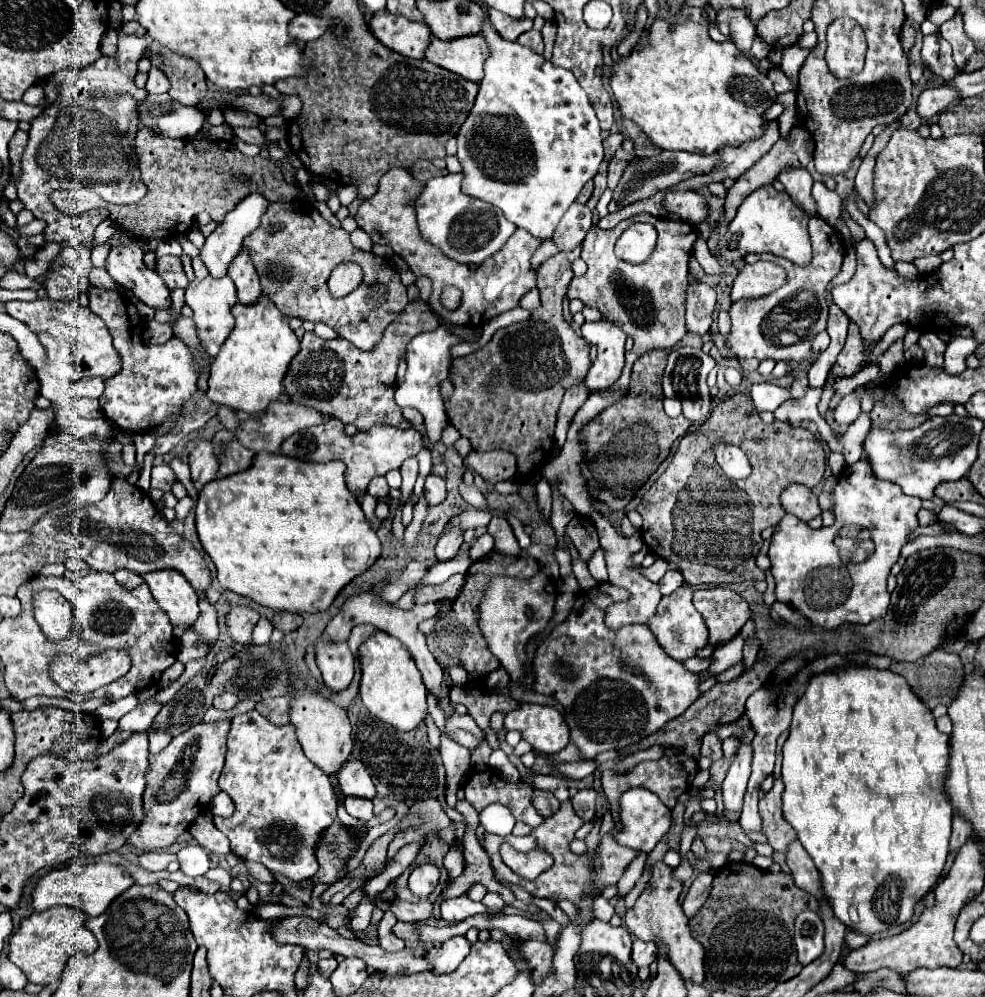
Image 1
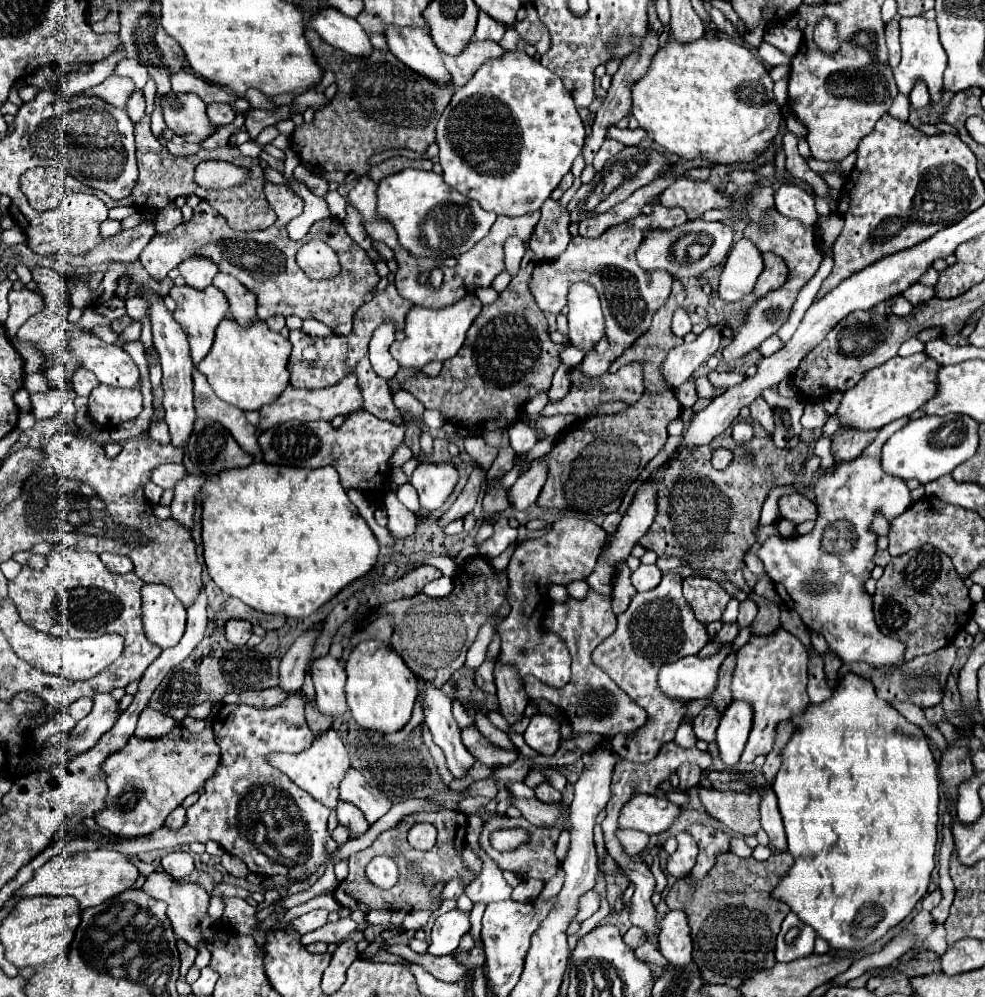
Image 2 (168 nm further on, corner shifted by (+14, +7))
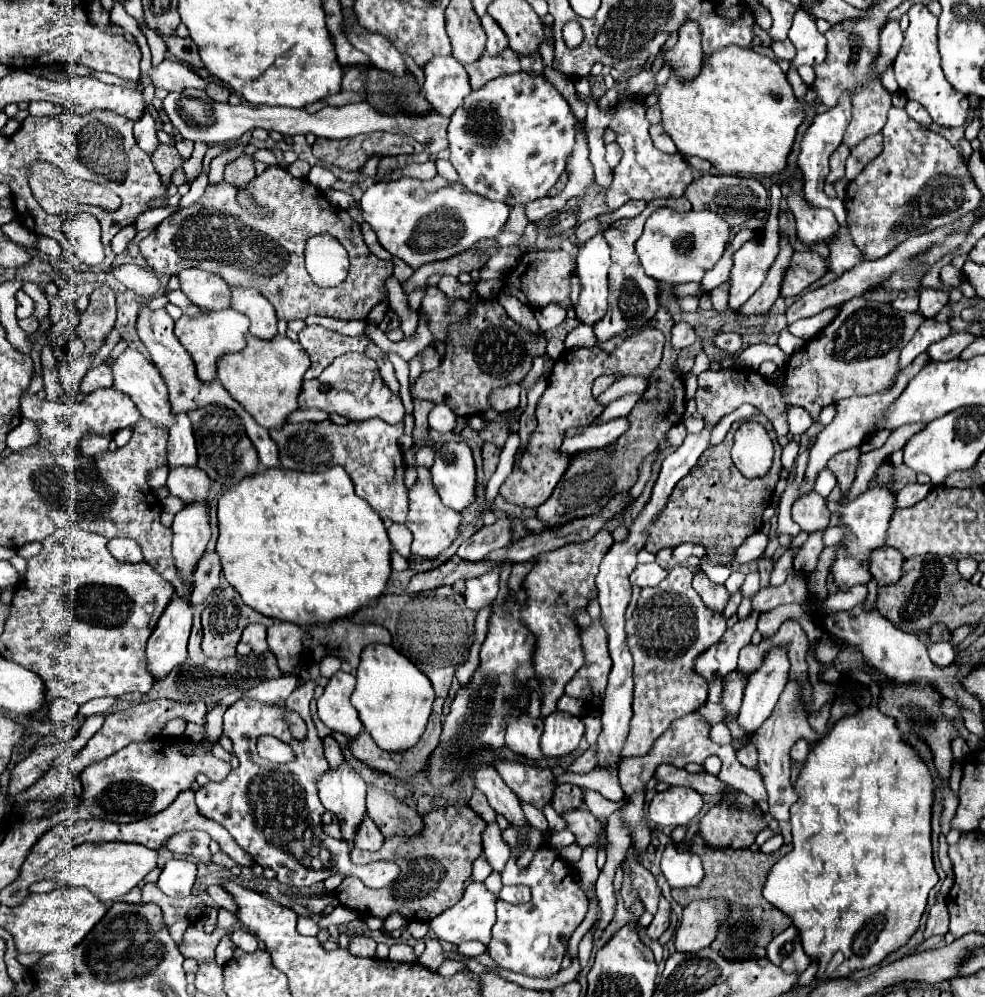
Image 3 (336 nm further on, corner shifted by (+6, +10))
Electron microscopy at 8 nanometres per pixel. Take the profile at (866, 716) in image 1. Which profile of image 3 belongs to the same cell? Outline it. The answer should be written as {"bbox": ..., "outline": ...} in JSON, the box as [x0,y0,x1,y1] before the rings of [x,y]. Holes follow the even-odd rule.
{"bbox":[764,706,938,978],"outline":[[[866,706],[860,708],[856,714],[848,714],[842,716],[840,720],[836,720],[830,728],[830,732],[816,740],[808,752],[806,762],[800,768],[800,774],[794,782],[794,790],[798,794],[796,804],[790,808],[790,824],[792,824],[792,836],[794,836],[794,848],[792,852],[788,852],[786,856],[782,856],[782,860],[778,860],[774,864],[774,868],[770,870],[770,876],[766,880],[764,886],[764,898],[774,904],[776,908],[780,908],[782,912],[788,912],[788,916],[792,918],[792,924],[798,928],[802,944],[804,944],[804,952],[810,958],[816,958],[820,964],[818,970],[818,978],[844,978],[850,976],[856,970],[862,968],[872,968],[876,964],[880,964],[890,952],[898,950],[900,946],[904,946],[910,936],[918,930],[920,926],[920,916],[926,910],[926,900],[928,900],[928,892],[938,884],[938,874],[934,870],[934,860],[932,860],[932,806],[934,806],[934,778],[930,768],[926,766],[926,762],[920,758],[920,754],[916,752],[914,746],[910,746],[902,732],[898,730],[898,724],[892,716],[882,714],[876,706]],[[836,952],[842,952],[844,960],[834,968],[832,972],[832,958]]]}

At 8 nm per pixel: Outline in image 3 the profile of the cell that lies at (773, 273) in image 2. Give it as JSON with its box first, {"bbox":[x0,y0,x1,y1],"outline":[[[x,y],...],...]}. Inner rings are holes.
{"bbox":[780,252,828,298],"outline":[[[794,252],[790,266],[786,268],[780,294],[784,298],[798,296],[824,272],[828,272],[828,260],[822,260],[816,252]]]}

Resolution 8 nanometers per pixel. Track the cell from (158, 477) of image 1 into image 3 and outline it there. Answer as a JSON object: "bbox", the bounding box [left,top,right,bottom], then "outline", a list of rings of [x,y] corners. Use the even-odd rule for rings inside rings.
{"bbox":[166,466,210,504],"outline":[[[176,466],[170,468],[166,486],[170,494],[182,498],[188,504],[188,502],[198,502],[208,498],[210,478],[198,466]]]}

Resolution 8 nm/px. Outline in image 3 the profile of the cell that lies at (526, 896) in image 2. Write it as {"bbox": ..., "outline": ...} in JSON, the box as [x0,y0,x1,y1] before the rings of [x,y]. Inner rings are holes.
{"bbox":[500,884,532,904],"outline":[[[518,884],[518,886],[504,886],[500,890],[500,898],[510,904],[522,904],[522,902],[528,902],[532,898],[532,894],[530,894],[528,886]]]}

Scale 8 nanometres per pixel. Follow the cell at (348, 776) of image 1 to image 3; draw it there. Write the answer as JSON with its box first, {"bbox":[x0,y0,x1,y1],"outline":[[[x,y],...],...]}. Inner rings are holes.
{"bbox":[366,786,422,836],"outline":[[[368,786],[366,810],[368,810],[368,816],[380,828],[380,832],[386,836],[392,836],[392,834],[412,836],[422,830],[422,820],[416,814],[416,810],[382,788]]]}

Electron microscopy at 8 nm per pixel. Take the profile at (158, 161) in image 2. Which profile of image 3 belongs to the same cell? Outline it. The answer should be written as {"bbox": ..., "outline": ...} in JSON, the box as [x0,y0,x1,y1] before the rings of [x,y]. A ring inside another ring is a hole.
{"bbox":[152,144,186,188],"outline":[[[158,144],[158,148],[152,154],[152,164],[154,164],[156,172],[160,174],[164,188],[170,188],[170,178],[172,178],[174,170],[180,170],[184,166],[184,162],[186,160],[178,154],[178,150],[174,146]]]}

